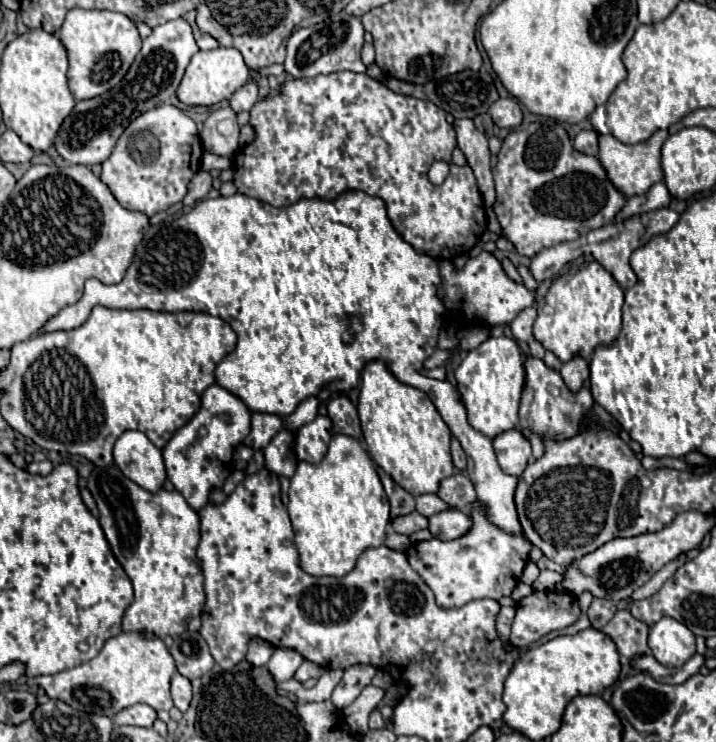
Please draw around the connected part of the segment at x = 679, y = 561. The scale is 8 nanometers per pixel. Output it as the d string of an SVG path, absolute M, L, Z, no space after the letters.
M686 553L681 554L677 559L666 564L648 582L638 588L631 596L632 600L638 601L654 595L662 587L662 584L682 566Z

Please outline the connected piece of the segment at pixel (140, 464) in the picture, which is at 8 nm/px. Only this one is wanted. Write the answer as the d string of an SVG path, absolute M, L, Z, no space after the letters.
M128 430L116 440L114 462L126 478L148 492L158 492L166 482L162 452L138 430Z

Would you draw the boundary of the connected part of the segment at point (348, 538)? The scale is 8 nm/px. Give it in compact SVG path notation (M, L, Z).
M336 434L328 446L326 456L318 464L300 462L296 474L290 478L288 490L288 514L296 534L296 548L300 566L312 576L346 576L354 566L358 556L366 548L382 546L386 540L386 526L390 520L390 504L386 502L386 492L378 478L378 472L356 438Z

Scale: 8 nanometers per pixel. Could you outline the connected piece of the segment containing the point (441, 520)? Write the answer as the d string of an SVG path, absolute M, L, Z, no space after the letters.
M444 510L444 512L438 512L434 516L428 518L430 526L428 530L432 532L434 538L440 538L440 540L454 540L454 538L460 538L462 534L466 534L466 530L470 528L470 516L460 512L460 510Z

